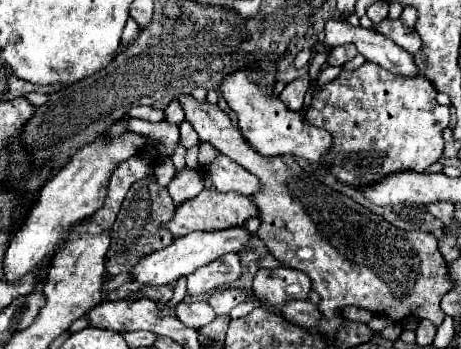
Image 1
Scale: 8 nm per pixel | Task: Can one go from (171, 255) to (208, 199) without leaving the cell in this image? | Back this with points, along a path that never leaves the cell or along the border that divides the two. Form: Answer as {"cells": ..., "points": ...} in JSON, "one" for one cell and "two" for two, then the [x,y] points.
{"cells":"two","points":[[174,239],[182,238],[183,236],[186,236],[187,234],[192,234],[196,231],[214,232],[217,230],[226,230],[230,227],[245,227]]}

